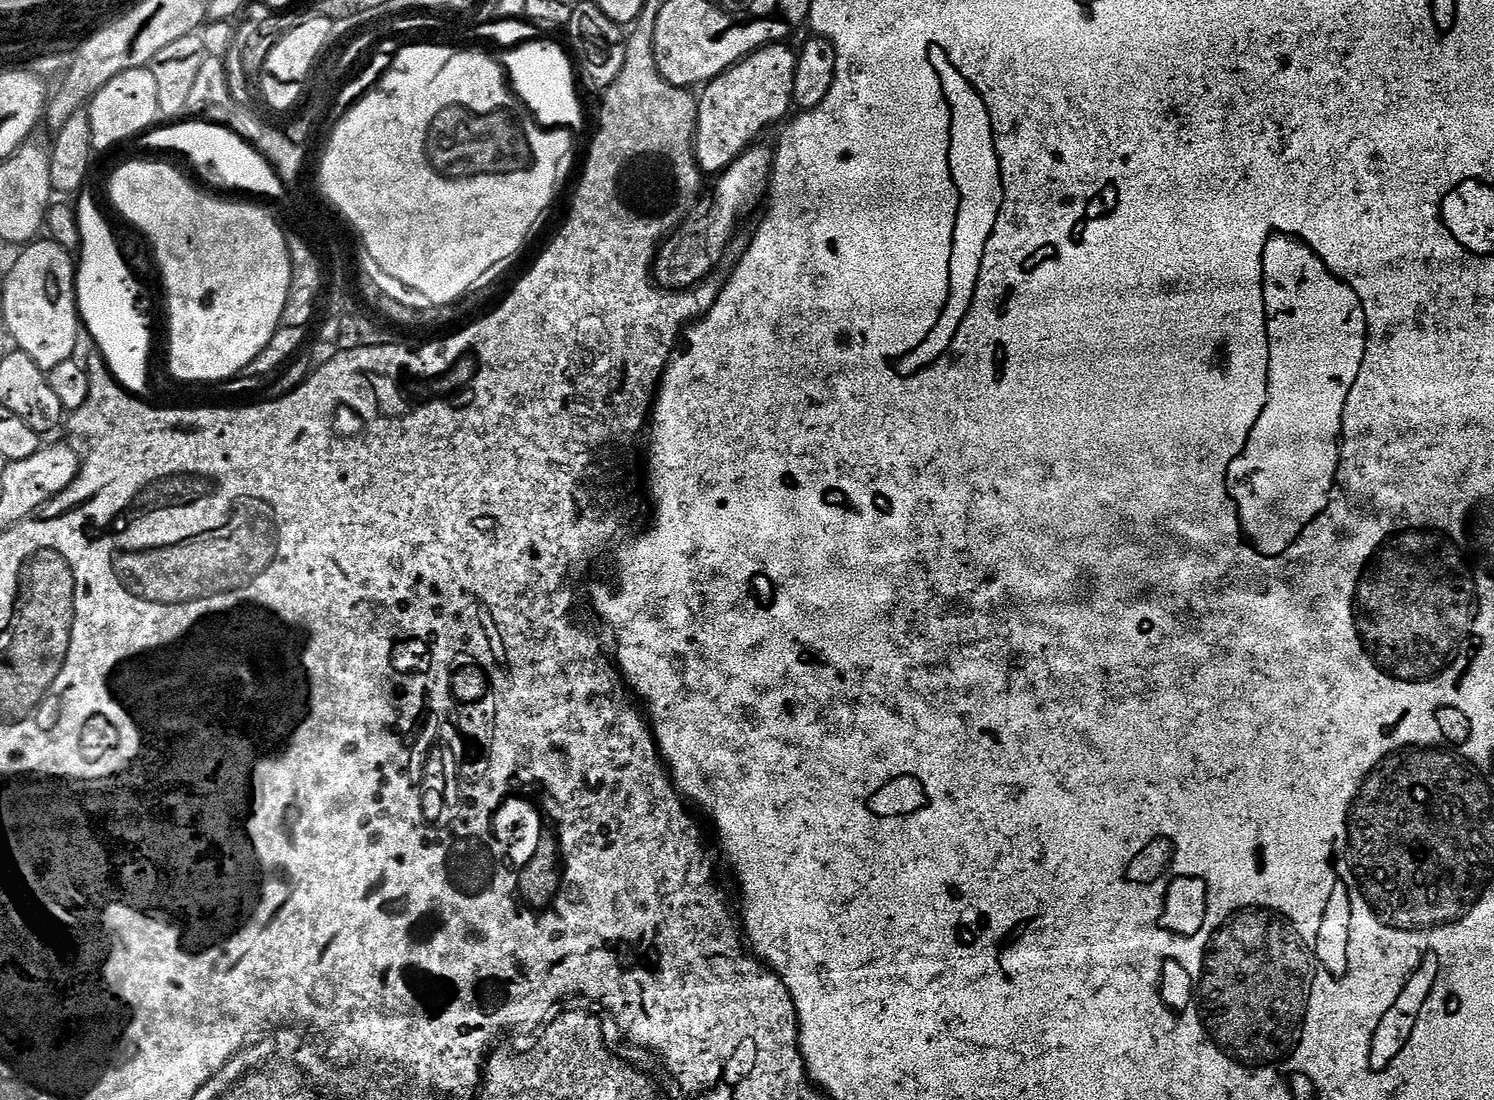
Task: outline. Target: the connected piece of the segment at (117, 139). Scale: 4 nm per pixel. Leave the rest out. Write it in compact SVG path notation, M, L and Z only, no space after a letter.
M151 67L126 70L110 78L110 82L106 82L106 86L102 86L102 90L98 90L98 94L92 97L86 111L90 122L92 147L97 153L104 152L131 136L139 137L149 131L161 119L158 89Z

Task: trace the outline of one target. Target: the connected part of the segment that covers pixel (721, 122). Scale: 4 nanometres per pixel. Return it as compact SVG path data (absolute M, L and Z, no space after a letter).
M784 42L765 44L699 89L694 147L696 164L701 173L719 174L729 168L747 148L759 141L756 139L767 128L774 127L776 123L779 125L793 111L792 95L798 52L795 47L792 49L788 46Z

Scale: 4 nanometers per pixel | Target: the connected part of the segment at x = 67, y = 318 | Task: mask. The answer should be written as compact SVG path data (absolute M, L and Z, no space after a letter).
M51 238L37 239L29 243L21 252L24 253L13 262L12 269L9 270L8 277L4 280L2 319L8 327L11 343L19 351L30 354L30 358L38 362L42 371L49 372L54 370L54 366L73 359L77 355L76 343L80 340L80 332L82 336L82 321L76 306L77 265L74 263L73 253L58 246Z

